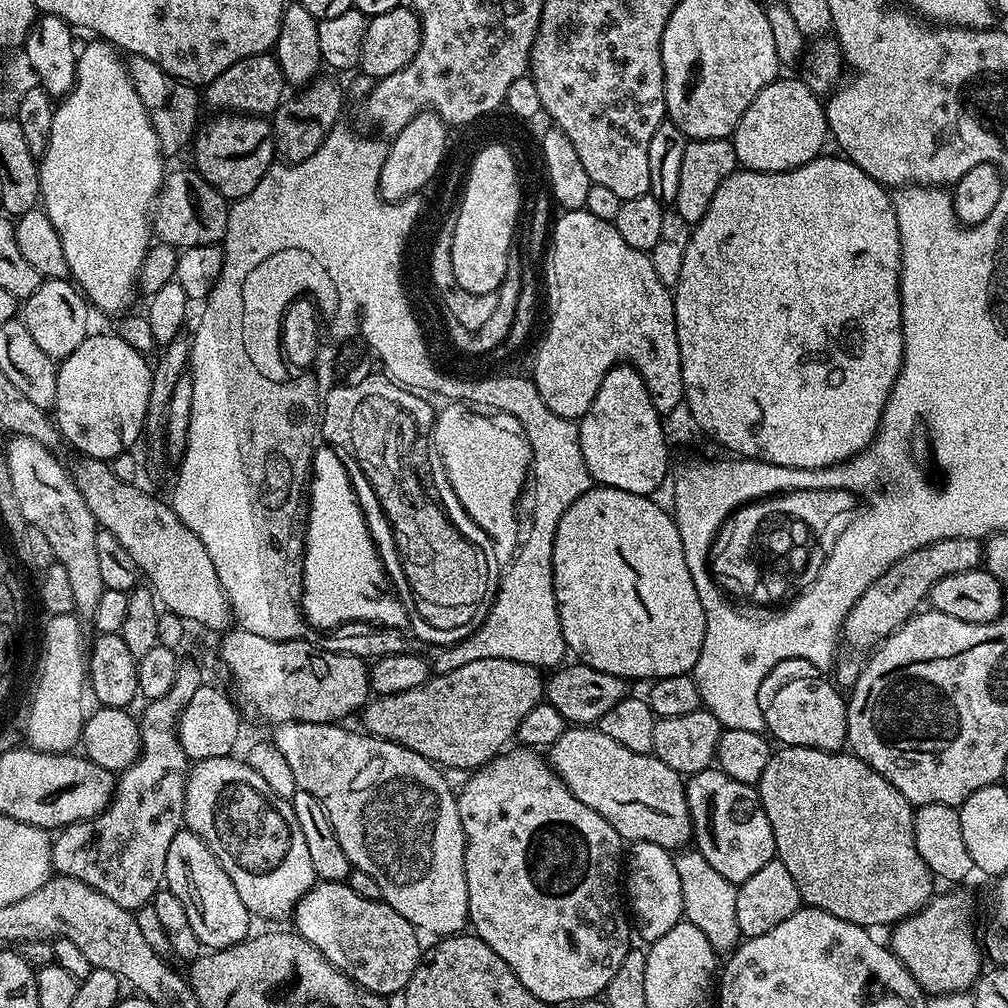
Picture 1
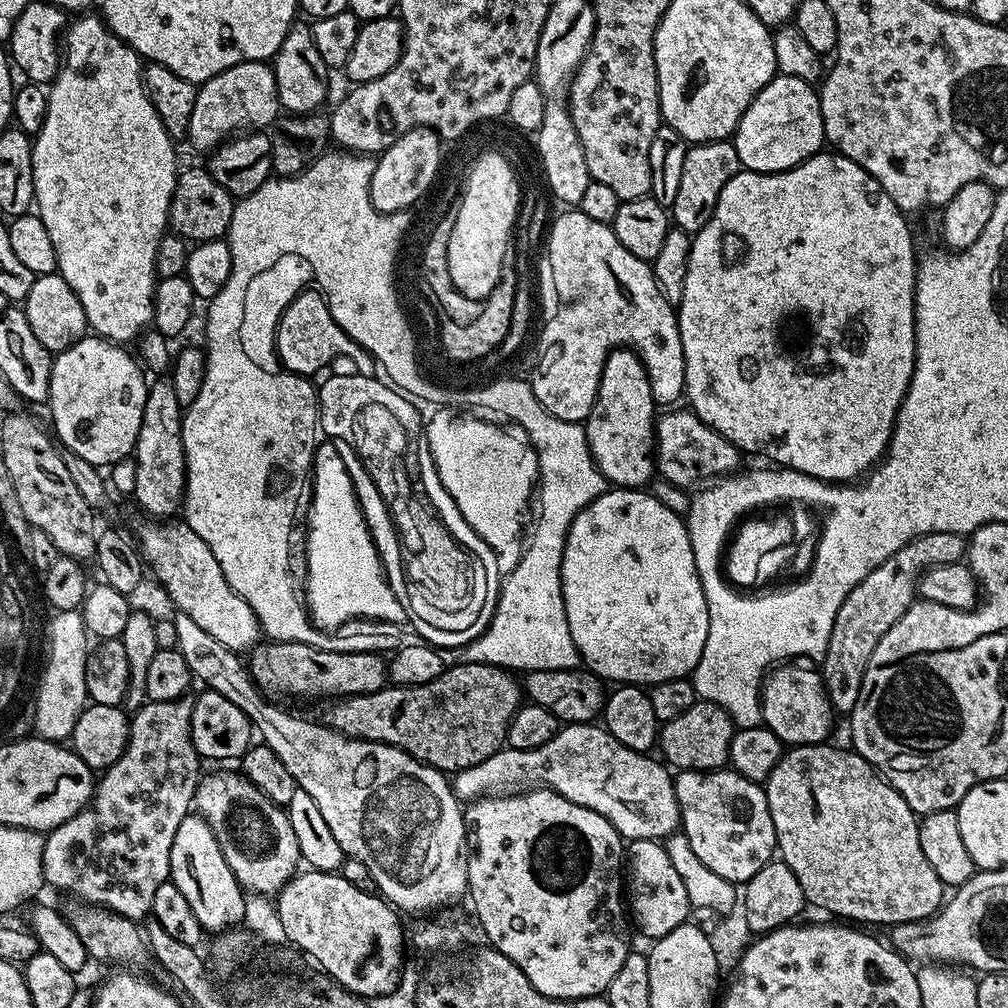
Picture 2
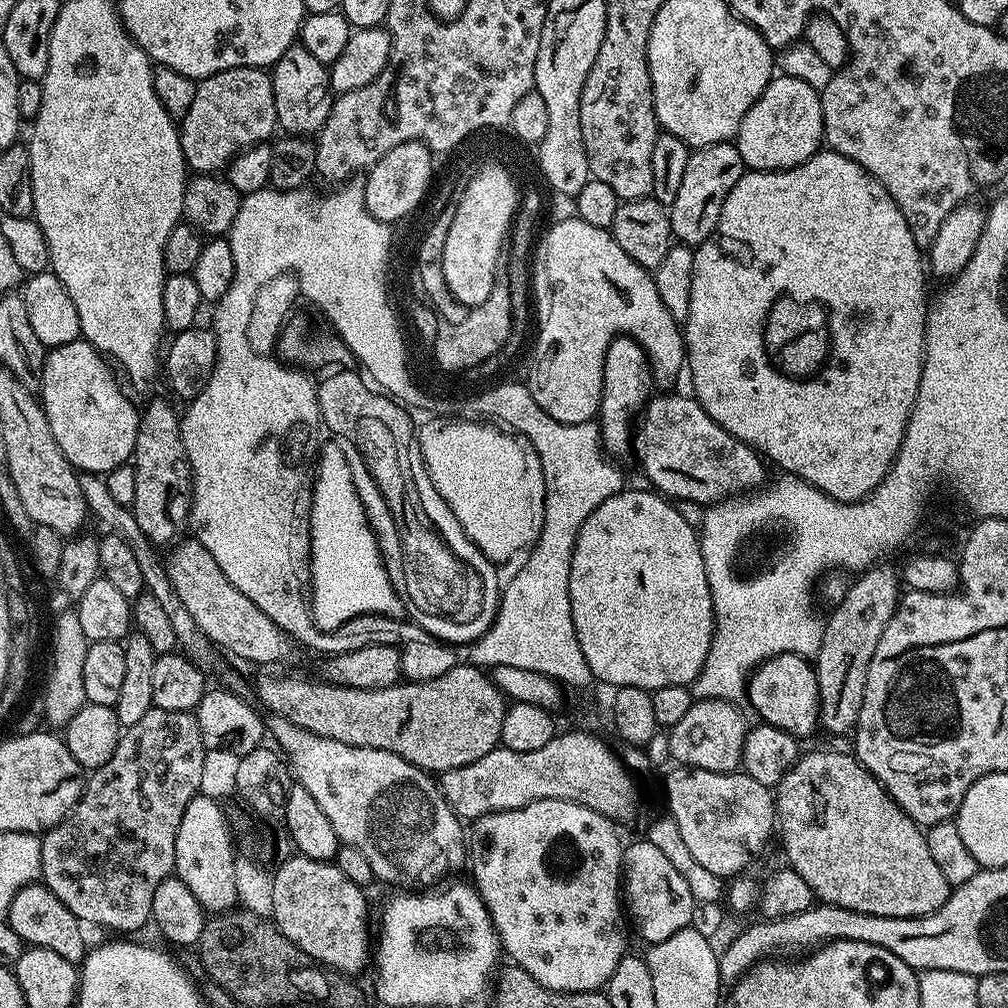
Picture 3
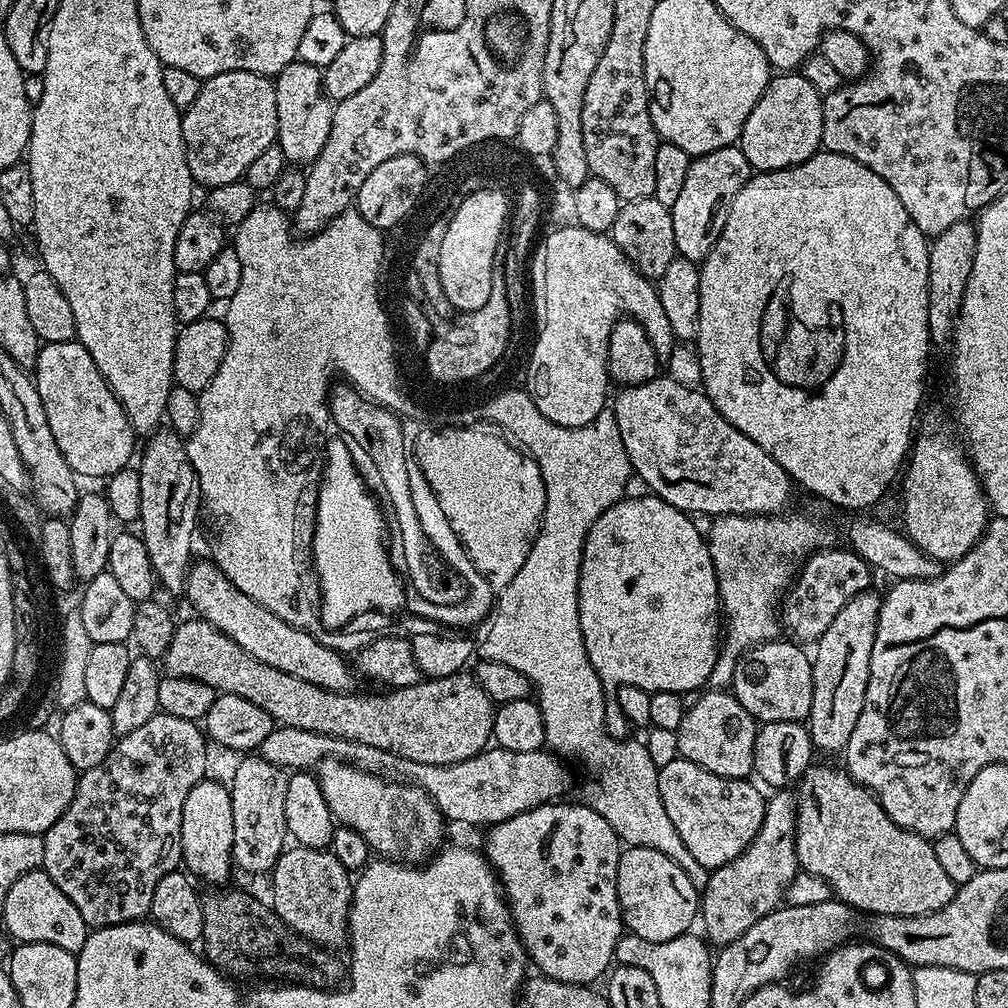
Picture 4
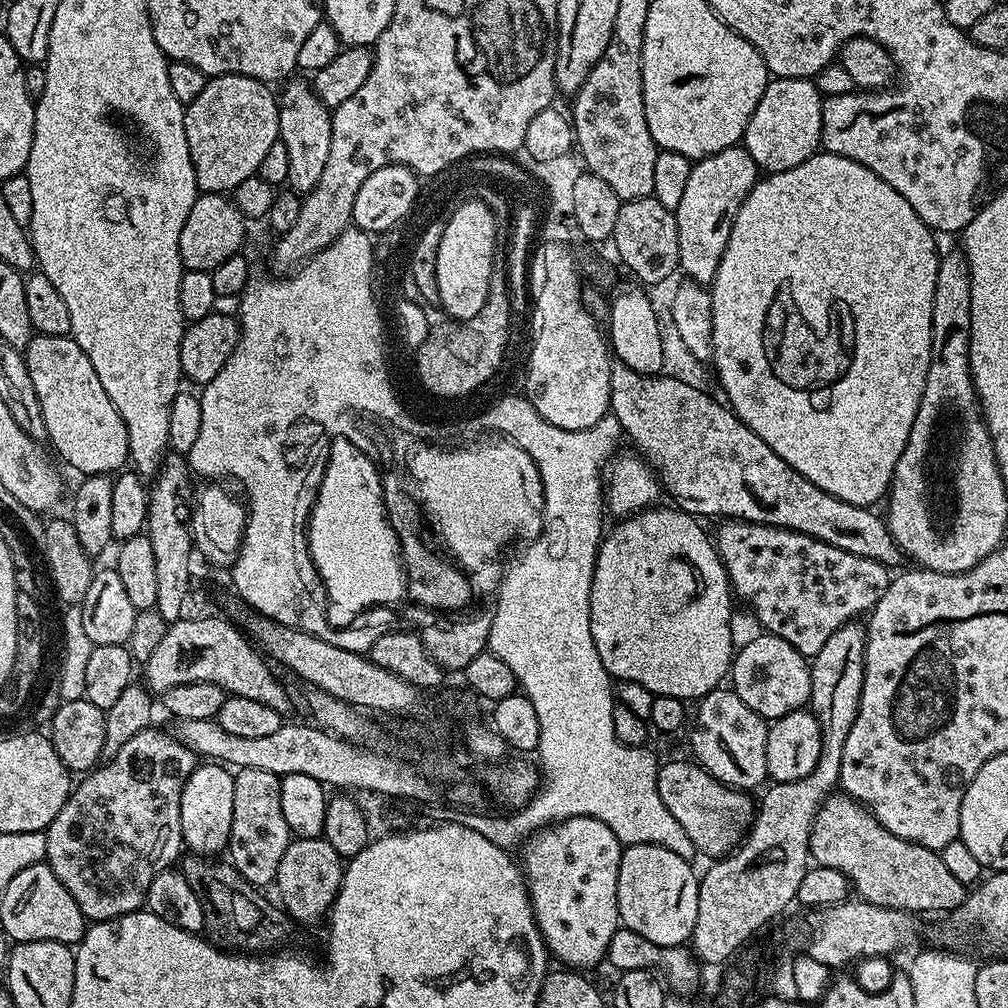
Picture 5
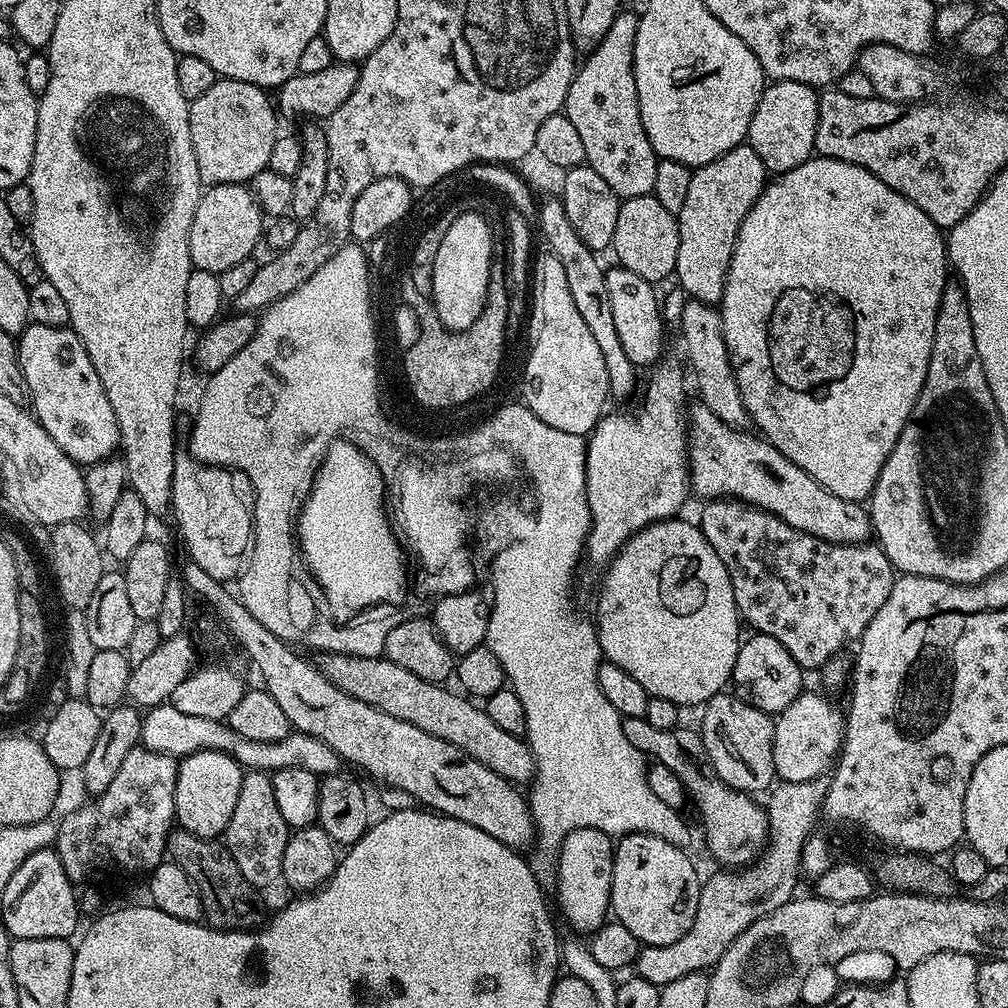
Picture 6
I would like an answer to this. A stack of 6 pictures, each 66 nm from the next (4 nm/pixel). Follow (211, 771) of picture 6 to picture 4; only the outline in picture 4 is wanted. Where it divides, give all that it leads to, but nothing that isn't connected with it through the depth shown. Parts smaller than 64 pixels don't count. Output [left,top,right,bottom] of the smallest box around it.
[180,778,234,886]

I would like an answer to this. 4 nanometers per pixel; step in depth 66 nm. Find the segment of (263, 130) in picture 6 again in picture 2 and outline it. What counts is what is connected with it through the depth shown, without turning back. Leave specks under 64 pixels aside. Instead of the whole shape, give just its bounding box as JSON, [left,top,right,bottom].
[186,60,281,154]

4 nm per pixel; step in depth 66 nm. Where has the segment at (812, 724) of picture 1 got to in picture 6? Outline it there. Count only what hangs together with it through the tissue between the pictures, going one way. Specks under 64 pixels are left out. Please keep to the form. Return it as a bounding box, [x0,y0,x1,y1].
[731,634,805,714]

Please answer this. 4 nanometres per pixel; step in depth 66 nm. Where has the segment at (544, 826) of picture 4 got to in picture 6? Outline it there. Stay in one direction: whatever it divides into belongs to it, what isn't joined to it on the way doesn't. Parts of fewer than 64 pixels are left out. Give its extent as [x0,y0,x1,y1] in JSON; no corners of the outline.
[556,828,613,933]

